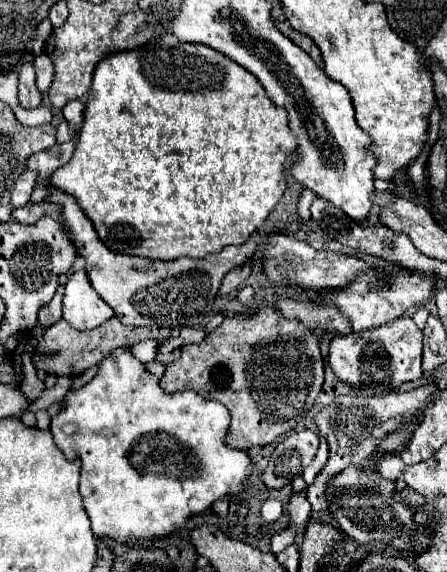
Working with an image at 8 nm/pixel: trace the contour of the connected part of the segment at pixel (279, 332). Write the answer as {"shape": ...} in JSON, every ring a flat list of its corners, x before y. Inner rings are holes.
{"shape":[[260,302,258,310,248,316,224,316,224,322,200,344,190,344,182,348,180,358,166,364,166,372,162,376,162,388,168,392,192,388,204,398,212,398,222,402,232,416,228,444,234,448,250,450,254,446,272,444,276,438,296,430,296,426,306,418,312,408,316,396,322,390,324,382,324,360,318,346,320,338,316,330,306,328,298,320,290,320,276,312,266,302]]}

